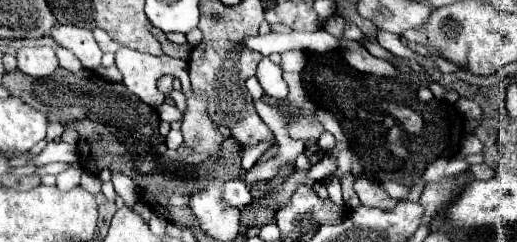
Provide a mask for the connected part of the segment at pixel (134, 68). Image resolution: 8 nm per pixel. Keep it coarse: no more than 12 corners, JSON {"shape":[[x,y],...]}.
{"shape":[[123,46],[115,66],[133,94],[153,108],[165,102],[155,86],[163,74],[191,88],[185,60]]}

